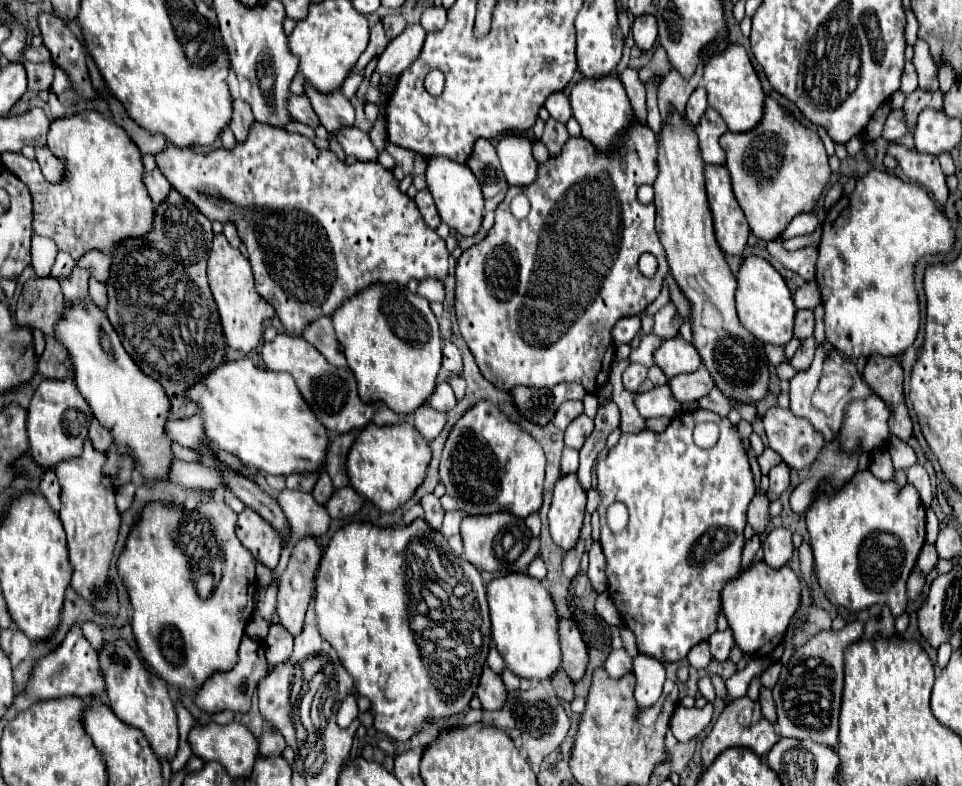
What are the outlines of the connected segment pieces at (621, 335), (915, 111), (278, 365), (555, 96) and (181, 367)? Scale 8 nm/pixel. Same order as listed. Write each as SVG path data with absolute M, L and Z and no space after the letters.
M624 317L614 325L612 337L616 343L630 343L638 331L640 331L640 317Z
M916 89L910 95L906 95L902 111L906 115L910 131L916 129L916 119L918 119L918 115L920 115L922 109L926 109L926 107L932 107L932 109L938 109L938 111L942 109L942 97L944 95L940 91L928 93L928 91L922 91L922 89Z
M286 333L276 335L276 339L272 343L264 345L262 359L264 359L268 369L286 371L296 379L296 385L298 385L300 393L304 395L306 403L312 407L316 417L324 423L324 427L330 433L348 433L352 429L362 429L368 423L388 425L388 423L398 423L398 421L406 419L406 417L400 417L400 415L392 413L384 405L364 403L358 397L354 375L348 369L330 365L326 361L326 357L314 345L310 345L304 337L290 337Z
M552 93L548 99L546 99L546 105L544 105L550 113L552 119L560 121L560 123L566 123L570 117L572 117L572 109L570 109L570 101L564 93Z
M172 189L154 219L154 229L142 239L128 239L112 253L106 315L134 363L156 379L172 399L172 417L200 413L186 391L226 361L226 339L212 291L206 281L206 261L212 247L212 225L188 199Z

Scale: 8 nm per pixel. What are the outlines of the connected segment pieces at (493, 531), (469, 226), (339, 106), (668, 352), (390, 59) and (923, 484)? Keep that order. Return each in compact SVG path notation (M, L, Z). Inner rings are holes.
M508 513L466 515L460 525L460 535L464 543L462 557L480 571L490 571L490 573L504 571L502 561L498 561L494 555L494 537L500 533L502 527L514 521L516 517Z
M428 159L426 167L426 181L428 181L428 191L432 193L438 213L442 221L456 229L460 235L474 235L484 217L484 197L480 191L480 183L472 175L468 165L456 163L452 159Z
M306 85L306 97L310 99L312 109L320 117L320 123L326 127L330 137L336 135L342 127L354 125L354 107L340 91L324 95L312 85Z
M680 335L666 339L654 351L654 363L664 371L668 379L680 373L692 373L700 365L700 355L692 347L692 343L684 341Z
M420 23L406 25L406 29L390 41L386 51L378 59L376 71L398 77L398 73L404 71L404 67L408 67L408 63L412 63L412 59L416 59L416 55L420 53L424 45L424 35L426 31L420 27Z
M916 463L916 465L908 467L906 473L908 473L908 483L918 489L918 493L920 493L924 505L928 507L930 501L932 501L932 493L930 493L930 479L928 479L926 469L924 469L920 463Z

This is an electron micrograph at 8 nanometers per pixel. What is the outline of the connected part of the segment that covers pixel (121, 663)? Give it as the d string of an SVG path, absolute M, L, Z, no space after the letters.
M118 639L118 643L104 645L104 649L100 651L100 667L106 679L110 707L116 713L116 717L120 717L120 721L128 723L130 727L140 729L158 759L172 761L178 749L178 725L176 725L176 709L168 695L166 681L162 681L154 673L148 673L124 639Z

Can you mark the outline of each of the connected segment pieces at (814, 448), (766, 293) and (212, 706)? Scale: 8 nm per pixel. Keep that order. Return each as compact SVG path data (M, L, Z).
M772 407L762 417L768 445L774 449L792 469L810 467L822 449L822 435L802 419L794 417L790 409Z
M748 257L744 259L738 271L738 289L736 289L736 311L740 323L756 335L762 343L772 345L786 345L794 333L794 301L792 293L784 281L784 277L762 257Z
M244 635L242 643L240 643L240 659L238 659L236 667L228 673L216 673L214 677L210 677L202 685L202 689L196 693L194 703L206 713L218 713L218 711L224 711L224 709L232 711L234 715L248 713L250 703L252 703L252 695L258 687L258 681L262 677L266 677L266 673L268 673L268 663L266 663L266 657L264 657L264 645L260 641Z

